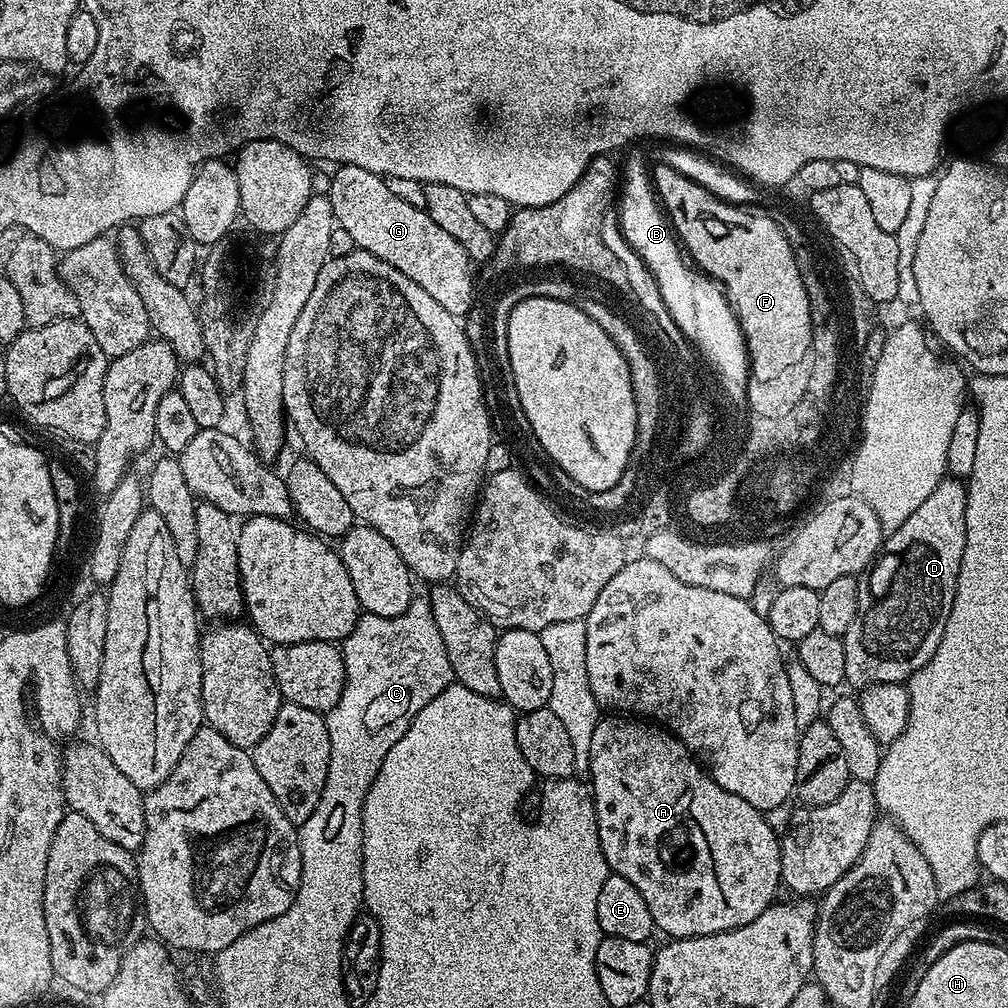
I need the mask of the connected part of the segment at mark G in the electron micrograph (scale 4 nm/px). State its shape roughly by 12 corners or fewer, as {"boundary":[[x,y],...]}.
{"boundary":[[349,164],[326,195],[356,248],[452,316],[477,299],[466,250],[385,177]]}

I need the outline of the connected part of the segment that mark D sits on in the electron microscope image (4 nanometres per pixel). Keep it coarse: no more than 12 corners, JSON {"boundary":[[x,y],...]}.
{"boundary":[[945,478],[859,577],[846,681],[904,684],[942,642],[968,490]]}

